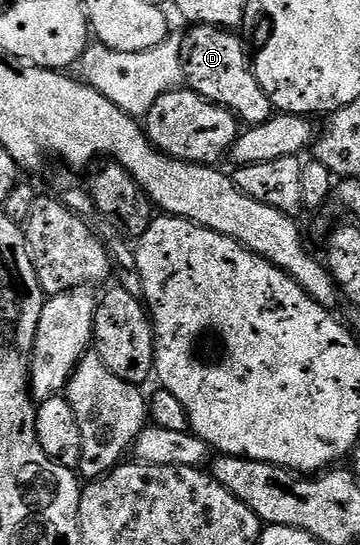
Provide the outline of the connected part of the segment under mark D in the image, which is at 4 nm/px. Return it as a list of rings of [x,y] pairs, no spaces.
[[[216,26],[189,27],[182,39],[182,77],[185,85],[194,90],[204,100],[231,110],[239,123],[247,127],[263,126],[272,117],[272,107],[260,80],[256,80],[251,55],[246,55],[237,33]]]

